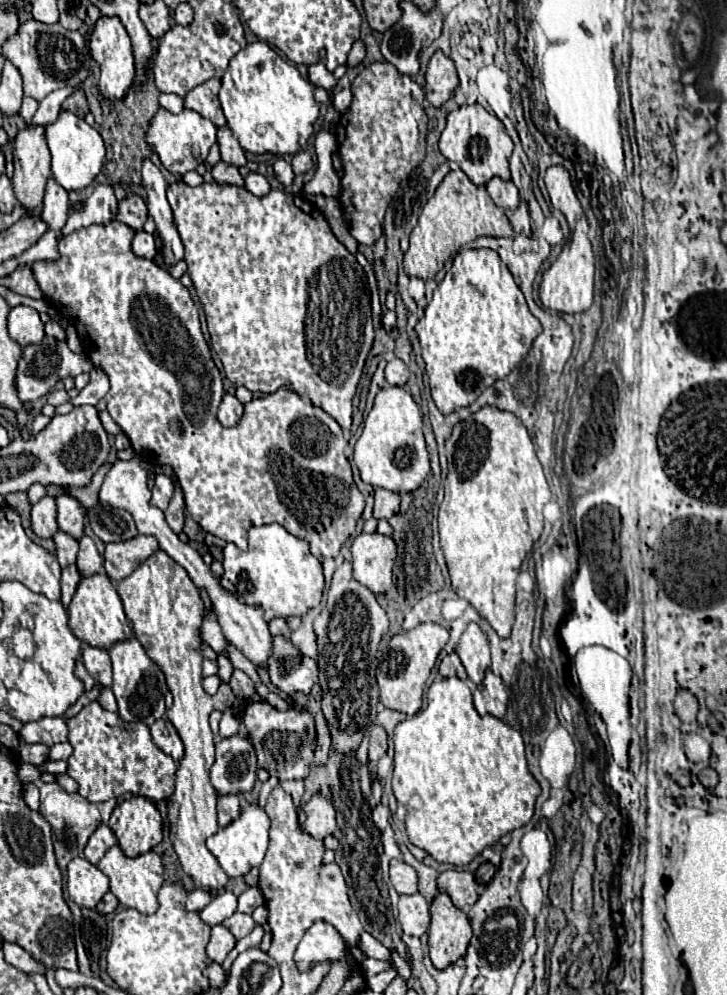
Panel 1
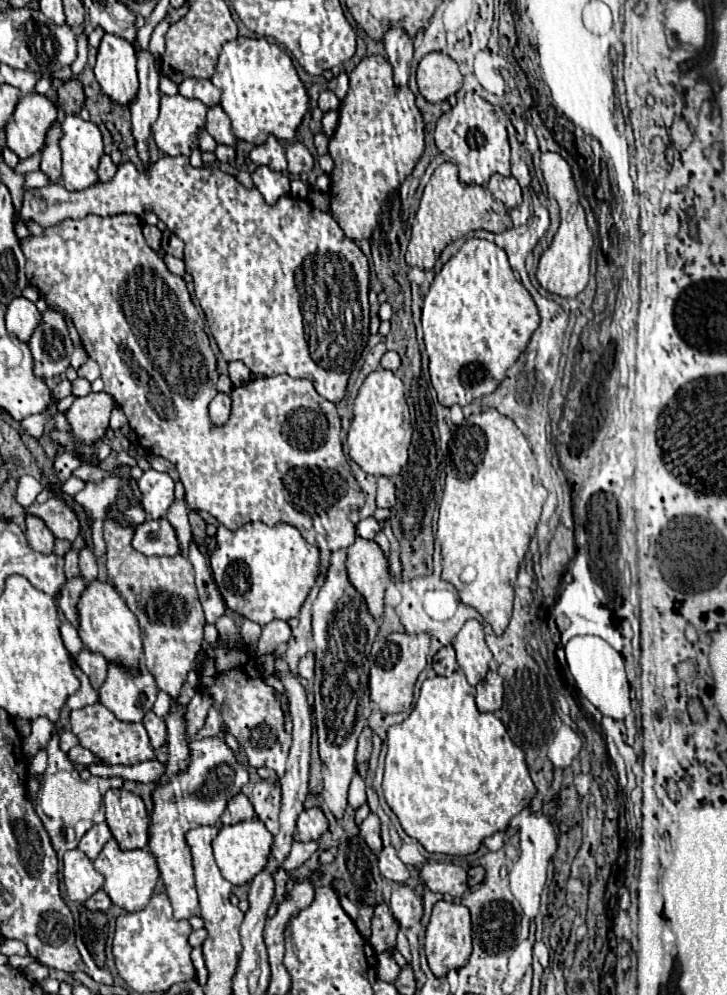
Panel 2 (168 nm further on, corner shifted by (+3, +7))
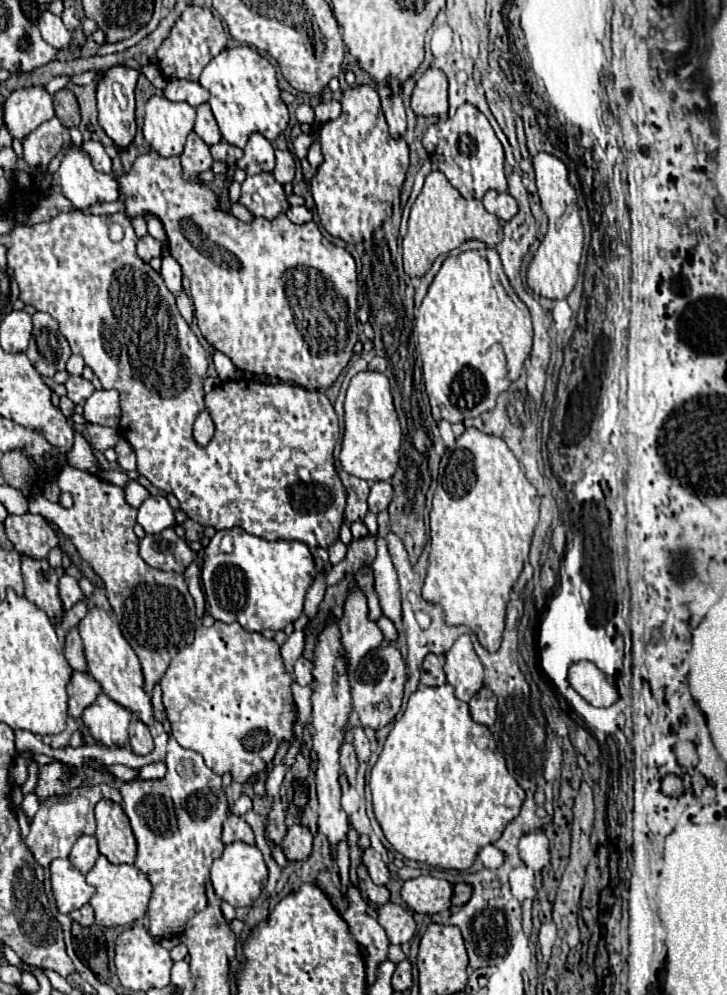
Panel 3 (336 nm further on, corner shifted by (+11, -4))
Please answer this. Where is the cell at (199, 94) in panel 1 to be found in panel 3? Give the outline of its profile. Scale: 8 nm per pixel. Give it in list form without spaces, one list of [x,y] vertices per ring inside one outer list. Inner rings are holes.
[[[176,79],[176,81],[170,81],[170,83],[166,85],[164,97],[170,99],[170,101],[186,101],[186,103],[190,103],[192,107],[198,107],[200,103],[206,103],[206,101],[208,101],[210,93],[208,93],[200,83]]]

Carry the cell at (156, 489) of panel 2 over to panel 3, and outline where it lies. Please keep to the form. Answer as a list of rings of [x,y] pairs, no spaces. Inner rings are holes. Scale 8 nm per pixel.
[[[148,497],[138,509],[138,523],[146,533],[162,533],[176,523],[174,509],[166,497]]]

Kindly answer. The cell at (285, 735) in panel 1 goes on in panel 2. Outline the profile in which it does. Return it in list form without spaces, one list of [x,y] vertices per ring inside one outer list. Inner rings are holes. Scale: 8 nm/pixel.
[[[220,640],[220,648],[212,648],[210,644],[202,646],[206,652],[206,664],[198,670],[202,692],[214,698],[214,706],[208,712],[204,728],[196,734],[196,738],[206,736],[220,736],[222,738],[222,724],[228,726],[228,732],[236,736],[240,742],[250,766],[260,768],[266,766],[274,770],[280,778],[286,770],[288,750],[292,746],[292,738],[284,728],[284,712],[276,698],[274,688],[266,686],[252,654],[230,648],[224,640]]]

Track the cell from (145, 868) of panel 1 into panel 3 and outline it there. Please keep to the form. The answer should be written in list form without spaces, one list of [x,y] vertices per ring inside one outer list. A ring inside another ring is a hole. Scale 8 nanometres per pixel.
[[[104,855],[98,857],[96,865],[86,873],[86,883],[96,887],[96,893],[90,899],[94,909],[96,923],[102,927],[124,927],[134,921],[140,921],[146,915],[148,901],[152,897],[152,885],[144,873],[134,865],[114,865]]]

